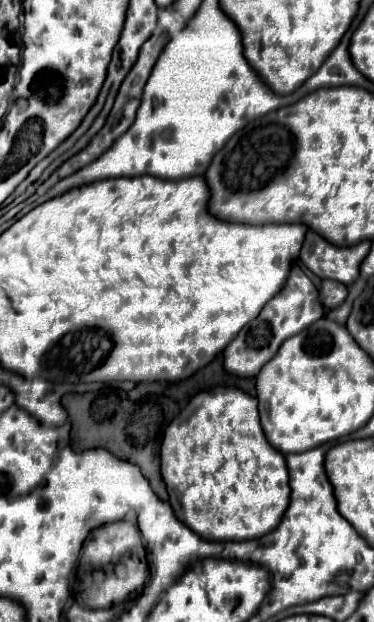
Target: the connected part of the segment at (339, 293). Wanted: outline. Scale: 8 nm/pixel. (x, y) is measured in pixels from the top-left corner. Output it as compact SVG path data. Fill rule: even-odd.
M323 280L319 290L319 298L327 308L337 308L341 302L345 302L347 294L349 294L349 288L345 284L337 284L335 280Z

